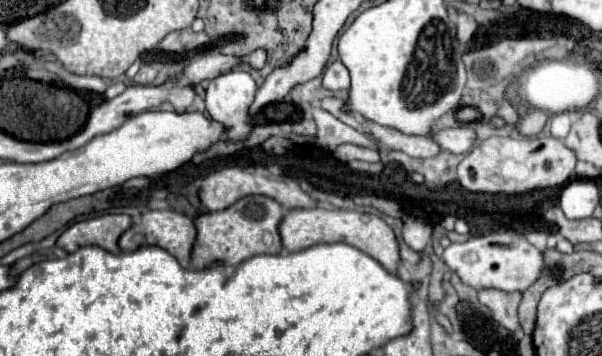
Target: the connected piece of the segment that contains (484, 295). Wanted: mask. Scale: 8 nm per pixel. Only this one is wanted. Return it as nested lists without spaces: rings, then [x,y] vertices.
[[[481,289],[477,291],[479,301],[489,307],[493,319],[503,325],[509,331],[519,331],[519,317],[517,317],[517,307],[521,293],[505,293],[499,289]]]

